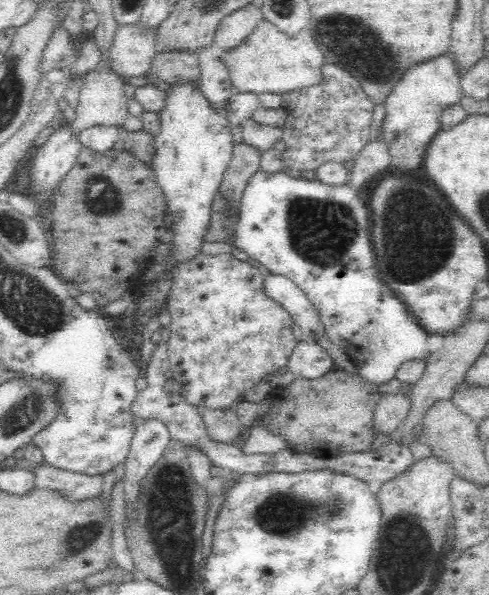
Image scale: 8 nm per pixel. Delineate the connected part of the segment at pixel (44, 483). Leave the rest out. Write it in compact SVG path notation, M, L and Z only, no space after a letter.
M49 465L42 466L33 472L38 489L62 495L70 502L94 501L100 498L104 488L104 476L106 476L106 471L90 475Z

